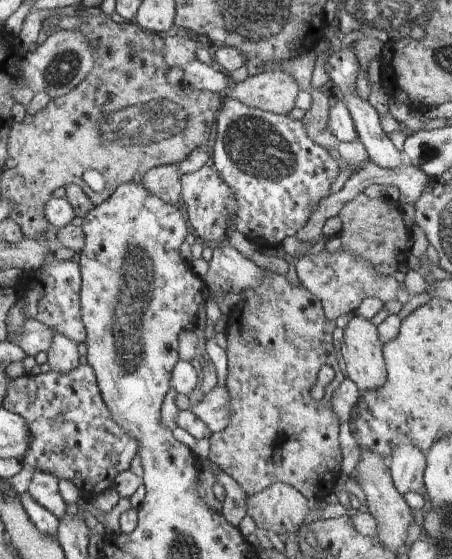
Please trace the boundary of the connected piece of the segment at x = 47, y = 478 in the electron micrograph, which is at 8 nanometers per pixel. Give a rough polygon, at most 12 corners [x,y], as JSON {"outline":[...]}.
{"outline":[[32,472],[26,492],[58,520],[66,504],[51,474]]}

